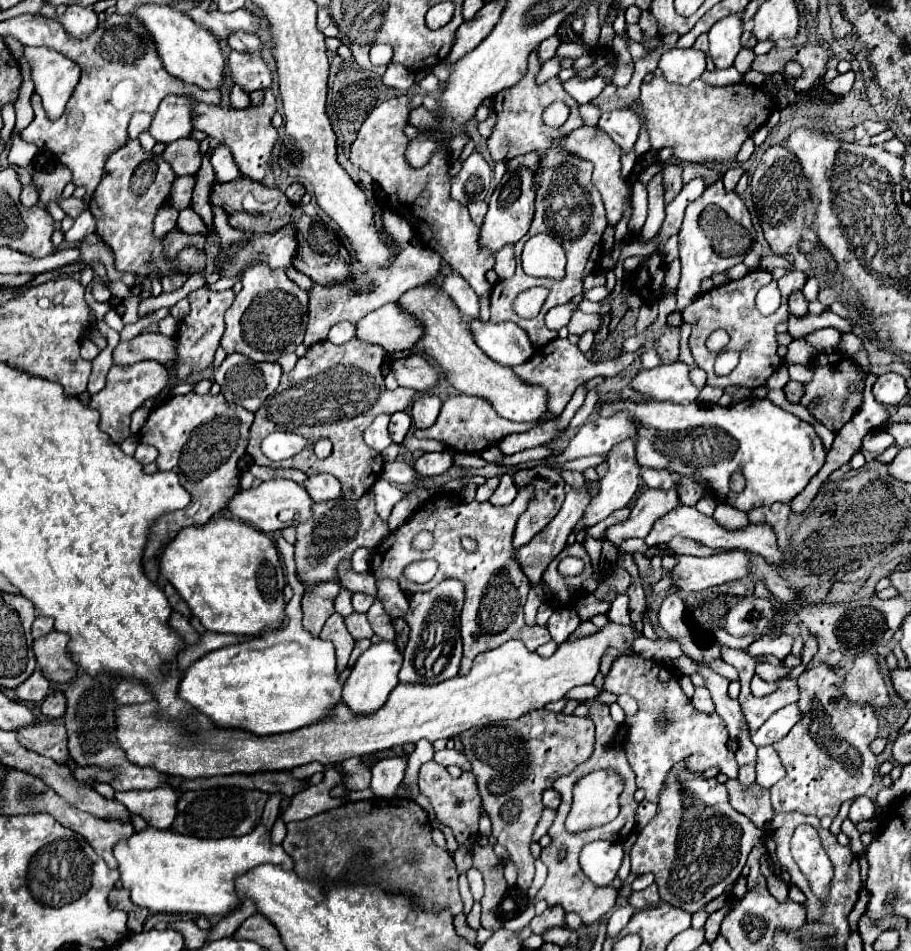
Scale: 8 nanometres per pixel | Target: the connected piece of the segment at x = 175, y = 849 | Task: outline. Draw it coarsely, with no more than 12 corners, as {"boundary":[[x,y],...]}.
{"boundary":[[269,794],[241,838],[147,826],[113,856],[133,904],[223,916],[237,876],[291,870],[269,832],[285,796]]}

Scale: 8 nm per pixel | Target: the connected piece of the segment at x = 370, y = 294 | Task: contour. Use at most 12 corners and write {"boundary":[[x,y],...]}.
{"boundary":[[405,244],[393,266],[313,284],[303,338],[397,302],[433,282],[441,256]]}

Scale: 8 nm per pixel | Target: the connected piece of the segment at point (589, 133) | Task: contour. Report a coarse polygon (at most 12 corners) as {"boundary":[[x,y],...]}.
{"boundary":[[599,126],[561,144],[593,162],[592,182],[615,228],[631,200],[621,148]]}

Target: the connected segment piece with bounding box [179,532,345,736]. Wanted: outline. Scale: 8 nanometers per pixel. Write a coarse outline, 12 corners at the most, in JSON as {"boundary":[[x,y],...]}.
{"boundary":[[289,624],[205,654],[179,696],[217,726],[285,734],[333,716],[331,642]]}

